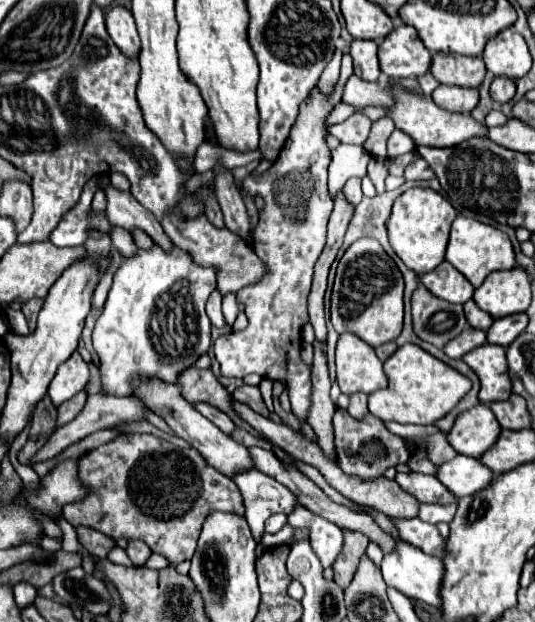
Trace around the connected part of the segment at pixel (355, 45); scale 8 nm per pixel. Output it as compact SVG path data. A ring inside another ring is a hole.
M352 41L350 55L354 59L354 75L364 81L378 81L380 63L378 63L378 45L374 41Z

